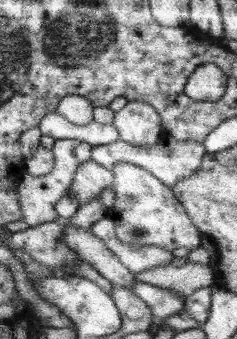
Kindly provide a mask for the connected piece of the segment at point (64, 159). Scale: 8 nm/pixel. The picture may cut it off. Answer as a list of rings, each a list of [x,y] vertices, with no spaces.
[[[59,139],[54,142],[54,167],[46,175],[30,175],[25,173],[19,181],[17,194],[20,200],[23,220],[27,227],[36,227],[59,219],[55,210],[55,203],[69,191],[78,166],[91,159],[92,145],[78,139]]]

